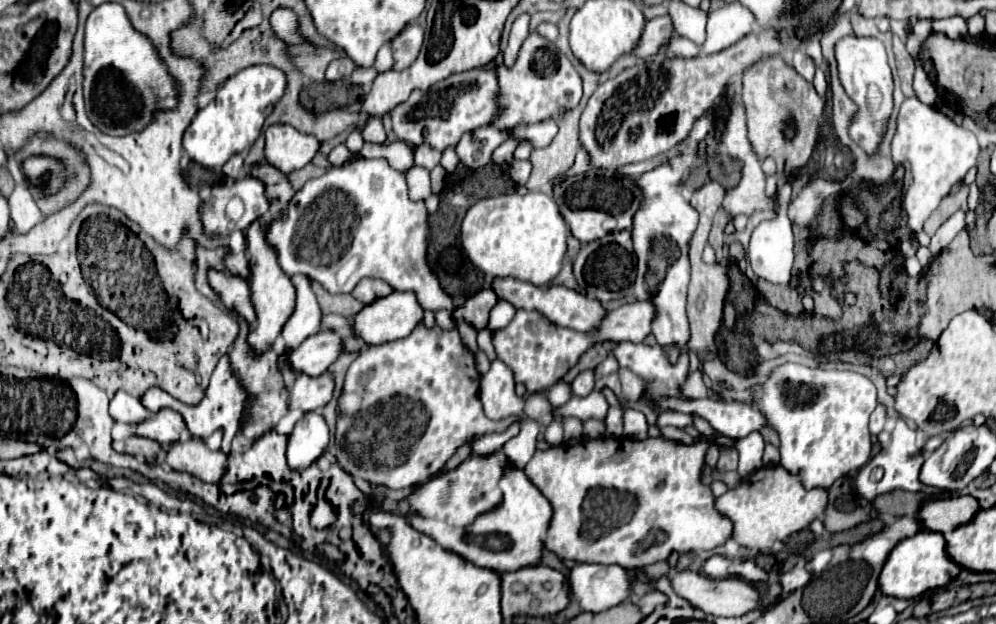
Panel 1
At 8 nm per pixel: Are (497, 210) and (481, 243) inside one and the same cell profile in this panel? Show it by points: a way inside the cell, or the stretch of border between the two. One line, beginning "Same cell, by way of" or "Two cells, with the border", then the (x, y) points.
Same cell, by way of (487, 227)

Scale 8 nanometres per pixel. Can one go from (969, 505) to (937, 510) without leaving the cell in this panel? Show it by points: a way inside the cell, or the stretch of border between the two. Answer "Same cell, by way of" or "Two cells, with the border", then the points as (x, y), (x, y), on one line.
Same cell, by way of (953, 505)

